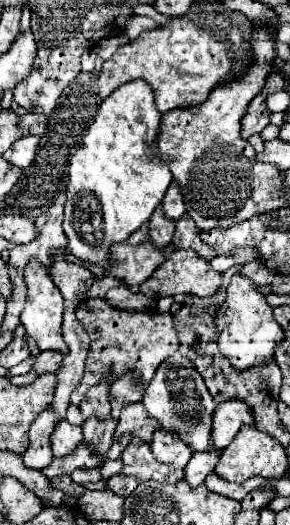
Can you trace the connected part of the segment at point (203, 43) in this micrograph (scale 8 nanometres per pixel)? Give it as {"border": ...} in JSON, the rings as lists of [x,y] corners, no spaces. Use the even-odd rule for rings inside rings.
{"border":[[[174,18],[158,30],[142,32],[136,40],[120,46],[118,52],[104,62],[98,78],[100,98],[108,98],[114,88],[132,82],[144,80],[152,86],[156,108],[166,114],[174,108],[192,108],[202,104],[208,94],[214,90],[220,78],[230,72],[232,52],[230,42],[218,42],[210,30],[198,28],[186,18]]]}

